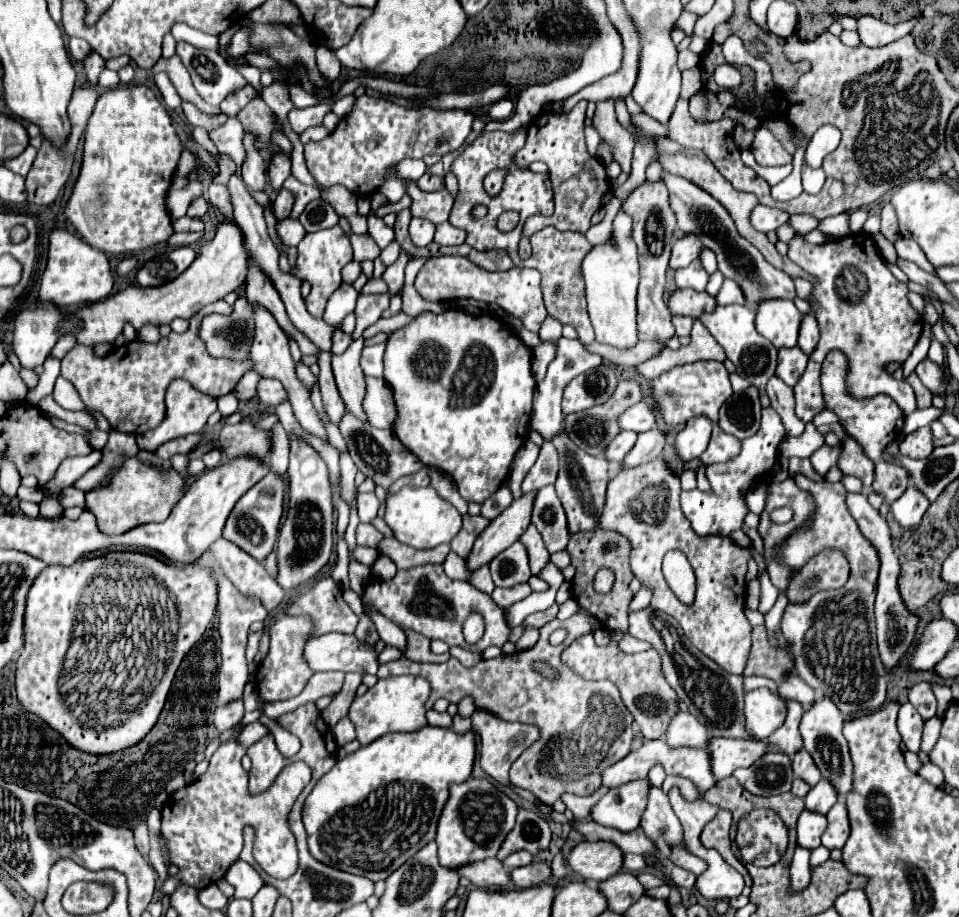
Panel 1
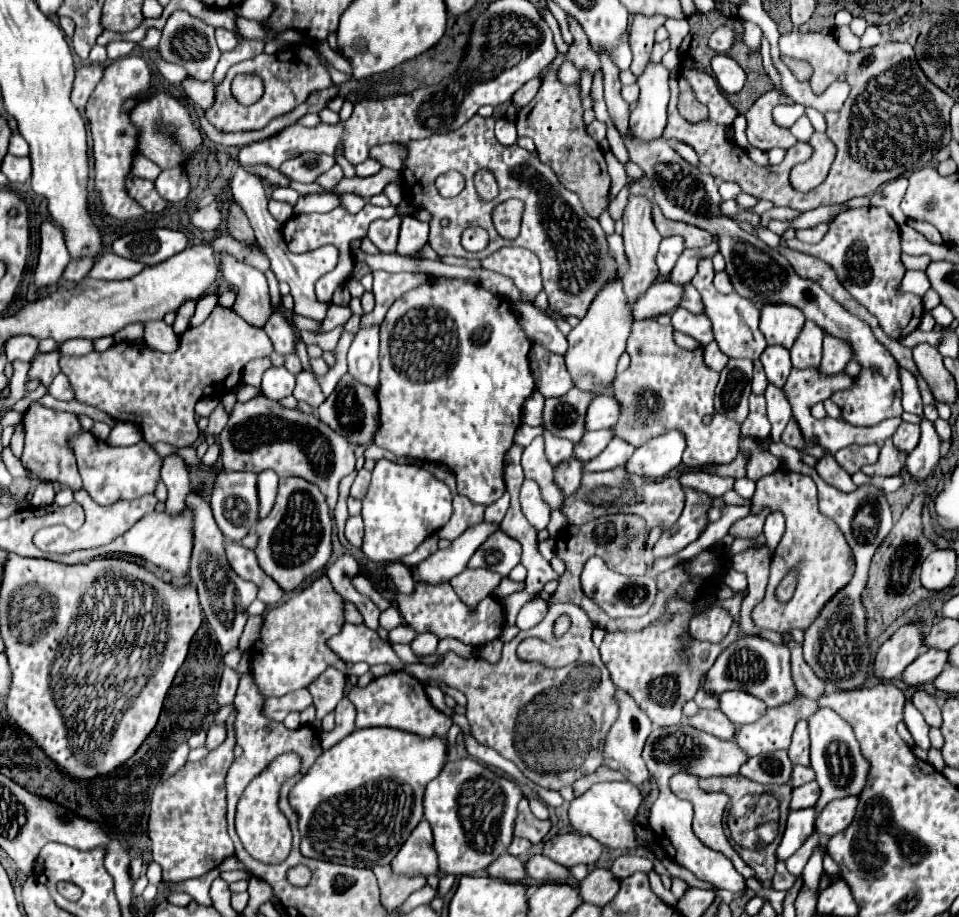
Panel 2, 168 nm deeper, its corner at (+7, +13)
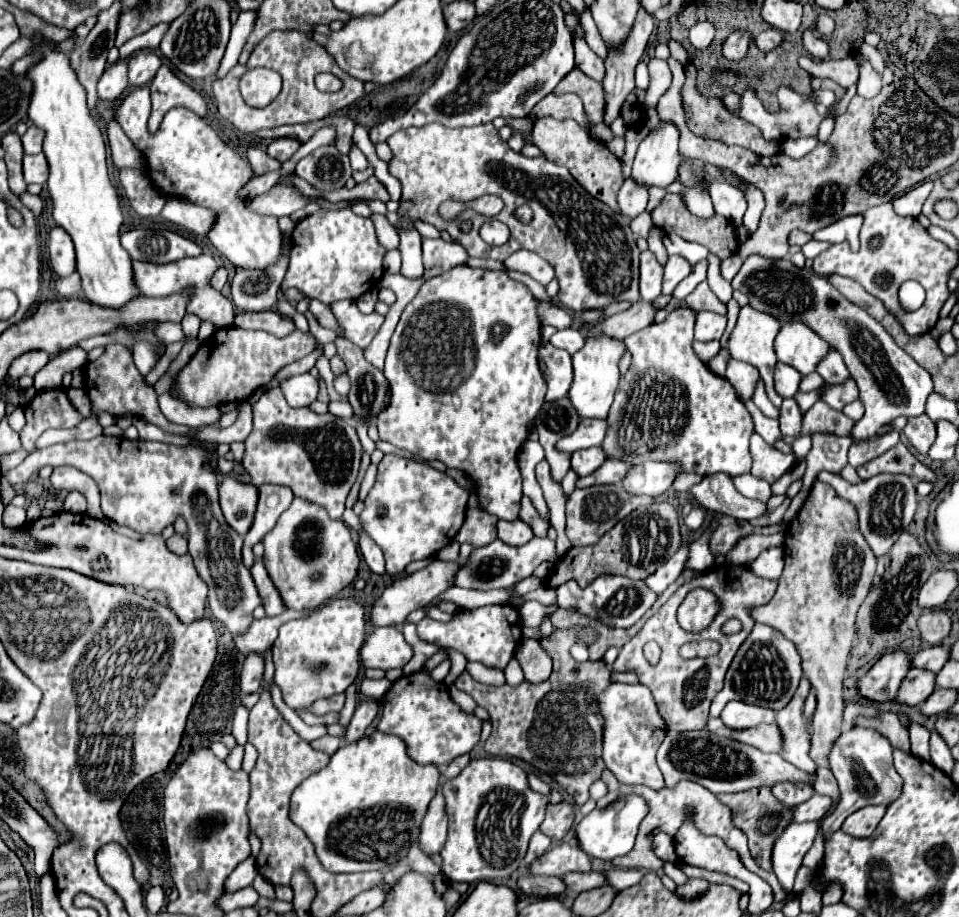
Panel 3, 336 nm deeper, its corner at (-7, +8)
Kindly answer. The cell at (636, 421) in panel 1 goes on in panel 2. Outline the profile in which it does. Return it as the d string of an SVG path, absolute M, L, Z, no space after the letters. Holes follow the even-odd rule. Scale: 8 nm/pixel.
M601 394L589 404L585 428L587 430L611 428L617 422L617 416L621 416L621 408L617 408L617 400L613 400L613 396Z

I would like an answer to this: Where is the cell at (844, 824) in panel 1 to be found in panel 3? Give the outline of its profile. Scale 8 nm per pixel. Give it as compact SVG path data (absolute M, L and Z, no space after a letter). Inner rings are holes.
M883 805L863 807L863 809L851 813L851 817L845 819L845 823L843 823L841 829L845 833L853 835L853 837L861 837L861 839L863 837L869 837L877 829L877 825L883 819L883 813L885 811L887 811L887 807L883 807Z

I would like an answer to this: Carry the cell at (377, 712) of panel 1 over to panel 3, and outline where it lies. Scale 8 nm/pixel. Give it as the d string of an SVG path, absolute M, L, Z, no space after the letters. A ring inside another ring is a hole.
M439 651L425 663L425 671L397 679L387 691L387 699L383 699L383 711L377 725L381 733L401 737L407 745L409 757L419 765L431 763L437 767L447 767L455 757L469 753L481 737L481 719L477 719L473 713L465 713L449 697L449 687L445 683L435 683L429 677L429 671L443 659L447 659L447 655L445 651Z

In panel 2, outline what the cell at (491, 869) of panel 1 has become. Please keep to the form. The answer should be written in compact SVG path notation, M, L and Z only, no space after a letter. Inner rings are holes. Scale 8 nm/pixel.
M501 854L495 864L489 864L487 874L493 878L501 878L507 882L517 882L525 878L525 866L519 858L509 856L509 854Z

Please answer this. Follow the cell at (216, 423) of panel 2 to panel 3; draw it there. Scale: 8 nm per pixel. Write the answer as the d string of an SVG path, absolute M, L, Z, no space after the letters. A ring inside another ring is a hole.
M99 435L89 441L69 441L69 443L59 443L51 445L39 451L33 451L19 467L3 473L13 485L23 485L29 479L37 475L37 471L45 465L51 467L61 467L61 465L71 465L93 477L101 489L101 509L105 517L119 525L127 525L135 529L141 535L147 533L161 533L165 527L173 525L177 517L183 517L187 527L189 527L189 555L195 561L197 573L203 577L203 581L209 585L209 609L211 613L231 631L231 633L243 633L253 621L253 609L261 605L259 593L255 589L251 573L245 569L241 561L241 547L243 547L243 537L235 533L219 507L219 495L217 495L217 477L213 471L205 469L205 449L197 445L187 445L187 447L175 447L175 445L165 445L159 441L129 441L125 437L107 437Z

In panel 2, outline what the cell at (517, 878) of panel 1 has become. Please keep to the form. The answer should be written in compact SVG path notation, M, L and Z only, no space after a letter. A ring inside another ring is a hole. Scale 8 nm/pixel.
M535 854L525 862L525 872L529 878L533 878L537 882L555 882L555 880L565 882L569 878L569 872L565 866L549 860L547 856L541 856L541 854Z

